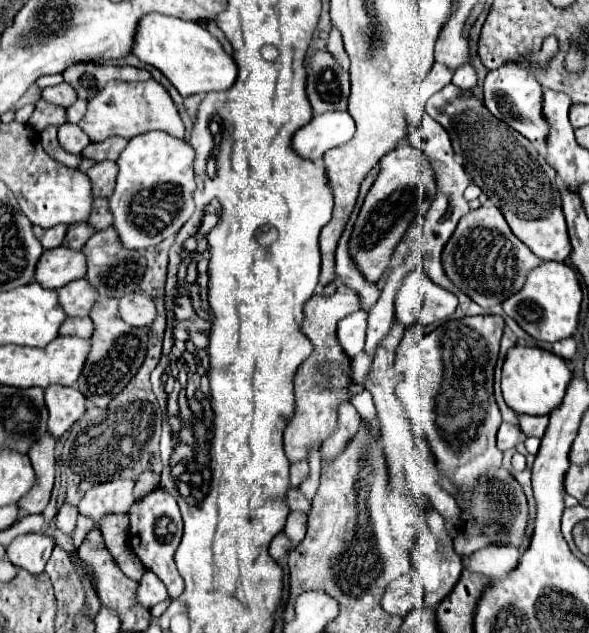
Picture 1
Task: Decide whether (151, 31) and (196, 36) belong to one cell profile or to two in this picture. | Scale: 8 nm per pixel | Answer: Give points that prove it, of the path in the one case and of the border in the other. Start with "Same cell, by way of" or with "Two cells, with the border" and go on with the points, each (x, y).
Same cell, by way of (174, 30)

